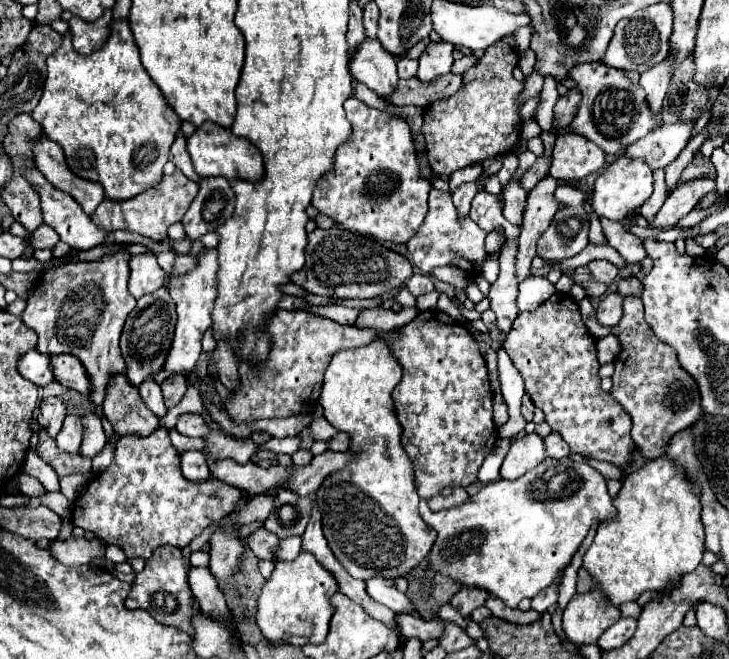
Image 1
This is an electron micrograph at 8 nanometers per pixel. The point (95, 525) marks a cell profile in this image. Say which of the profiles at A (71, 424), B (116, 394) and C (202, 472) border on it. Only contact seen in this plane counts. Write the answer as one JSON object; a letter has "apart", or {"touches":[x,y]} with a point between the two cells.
{"A":"apart","B":{"touches":[139,433]},"C":{"touches":[188,478]}}

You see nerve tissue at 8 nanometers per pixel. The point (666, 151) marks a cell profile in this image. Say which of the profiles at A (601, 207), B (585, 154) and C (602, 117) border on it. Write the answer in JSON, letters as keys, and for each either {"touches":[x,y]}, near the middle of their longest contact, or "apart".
{"A":{"touches":[640,159]},"B":"apart","C":{"touches":[635,141]}}

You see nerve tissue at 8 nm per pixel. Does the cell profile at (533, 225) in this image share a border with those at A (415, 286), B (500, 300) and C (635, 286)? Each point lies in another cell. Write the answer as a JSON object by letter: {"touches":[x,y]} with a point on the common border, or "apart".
{"A":"apart","B":{"touches":[514,263]},"C":"apart"}

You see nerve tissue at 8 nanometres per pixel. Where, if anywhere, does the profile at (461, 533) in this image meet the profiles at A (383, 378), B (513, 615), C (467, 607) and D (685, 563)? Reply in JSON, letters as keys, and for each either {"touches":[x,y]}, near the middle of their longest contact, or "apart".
{"A":{"touches":[429,526]},"B":{"touches":[503,601]},"C":{"touches":[479,588]},"D":{"touches":[614,516]}}

